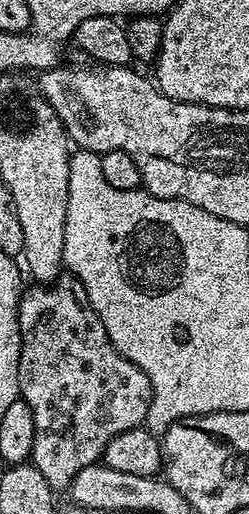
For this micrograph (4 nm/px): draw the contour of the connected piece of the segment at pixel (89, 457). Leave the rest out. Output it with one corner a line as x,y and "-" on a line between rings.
71,274
61,275
60,279
50,284
36,284
32,288
25,287
20,293
20,305
18,306
18,322
21,324
21,362
18,365
18,382
20,383
19,399
30,406
34,414
34,450
30,463
37,468
39,474
46,478
53,490
67,489
78,470
86,470
86,466
97,463
103,457
104,447
118,434
122,434
131,428
141,427
147,421
150,402
152,401
152,387
150,378
134,366
122,353
116,349
114,342
110,342
110,334
106,334
106,326
102,326
102,318
78,295
83,293
84,287
78,278

